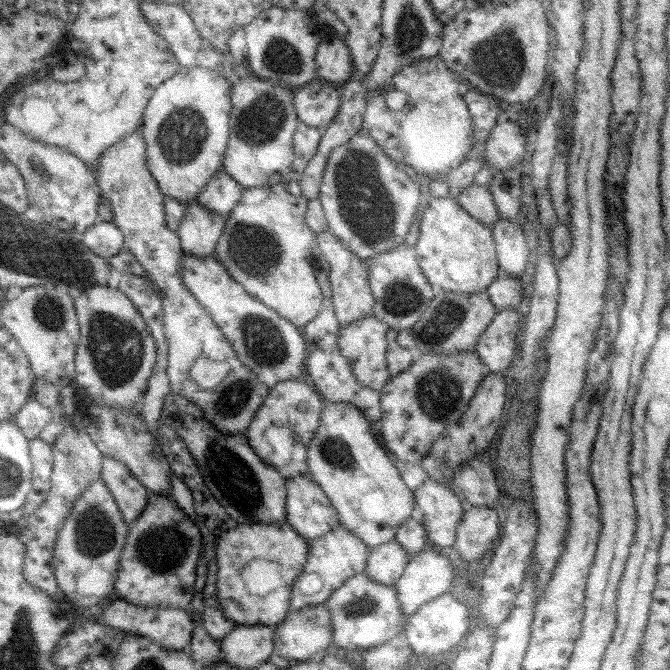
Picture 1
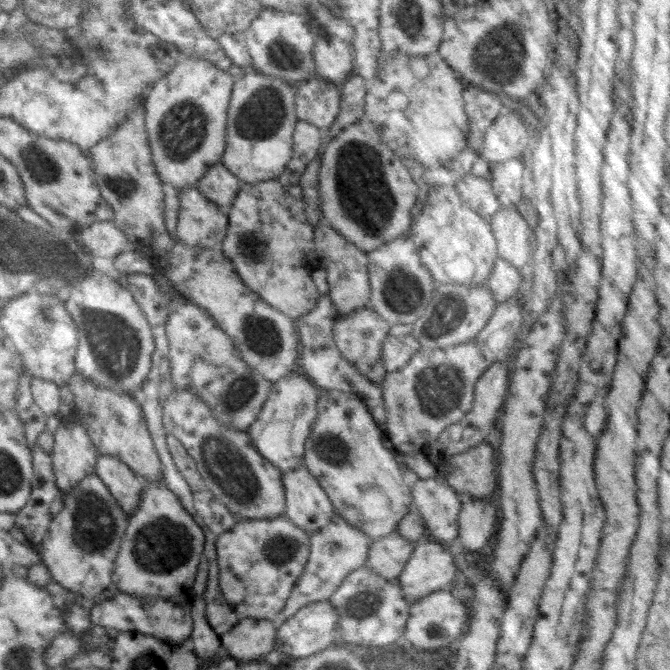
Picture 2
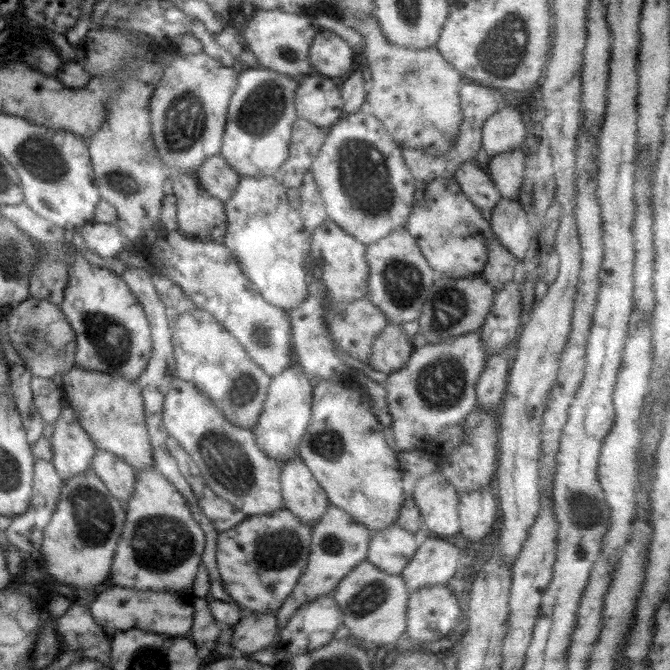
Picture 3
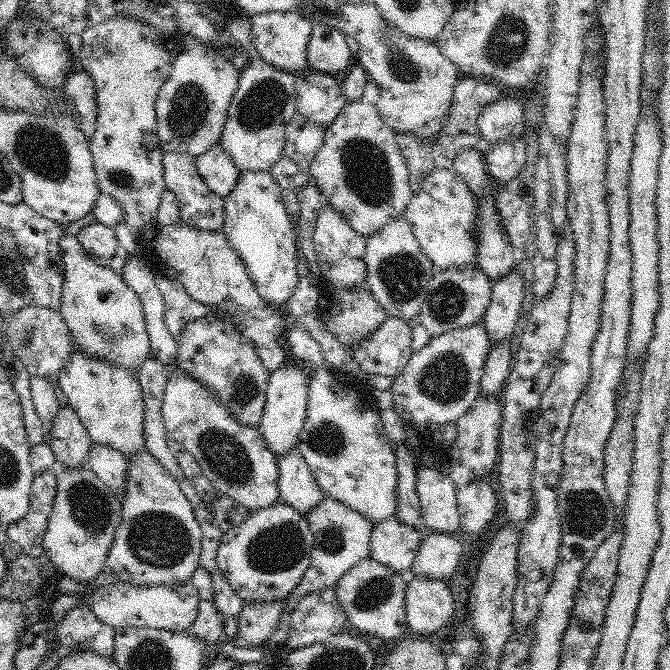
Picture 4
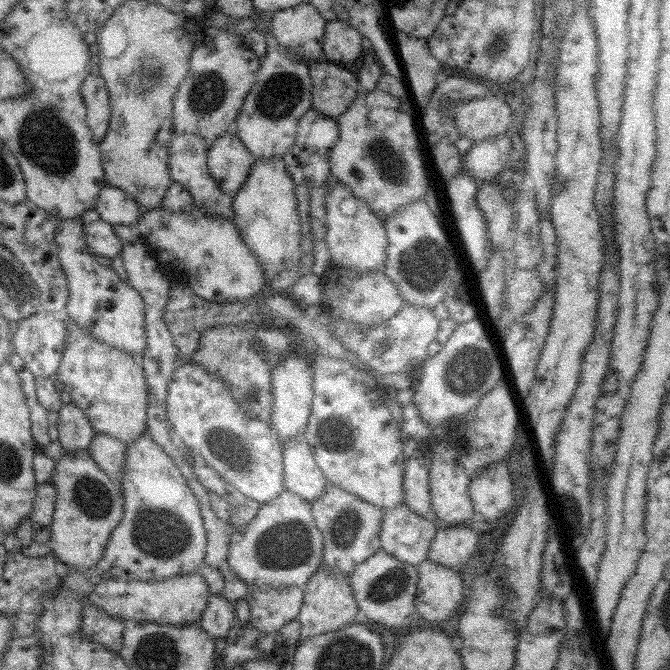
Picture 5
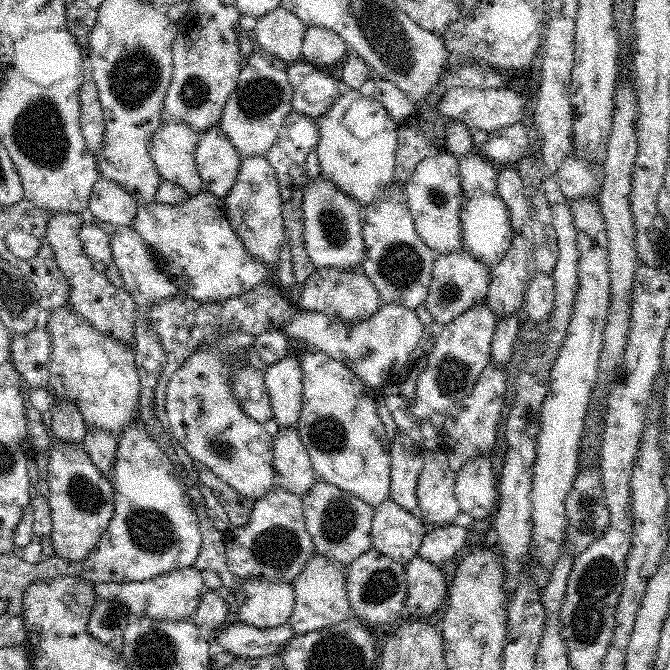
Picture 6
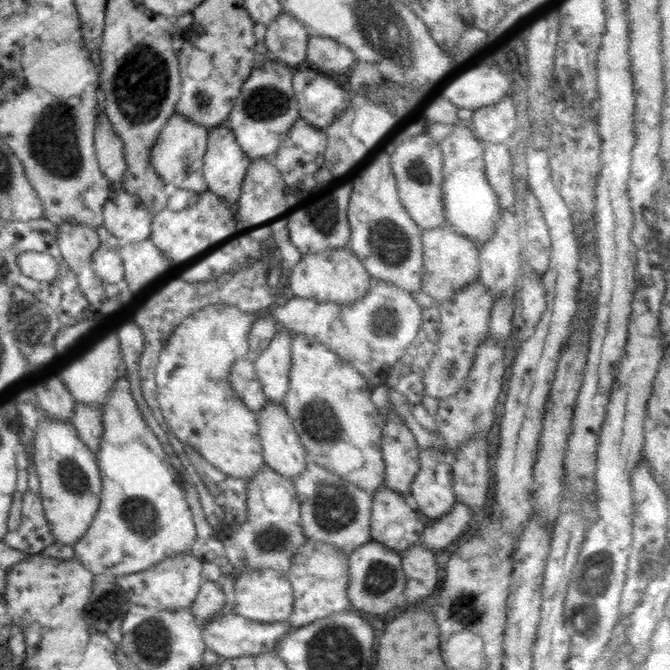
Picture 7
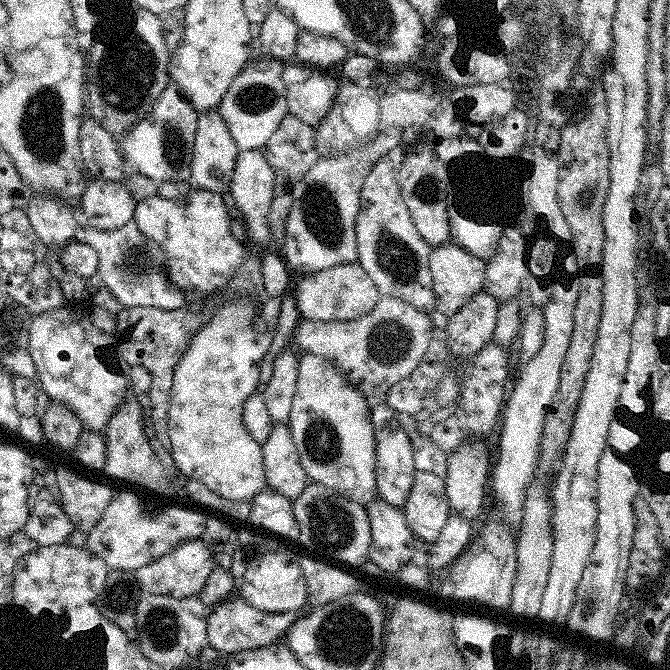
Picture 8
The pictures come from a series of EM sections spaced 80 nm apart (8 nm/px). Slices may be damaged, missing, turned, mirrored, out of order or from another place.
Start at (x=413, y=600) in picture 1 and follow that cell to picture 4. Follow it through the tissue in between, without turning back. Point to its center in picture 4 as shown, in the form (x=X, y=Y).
(x=439, y=556)

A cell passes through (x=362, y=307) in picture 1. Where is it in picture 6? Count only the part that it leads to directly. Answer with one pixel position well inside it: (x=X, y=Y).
(x=333, y=222)

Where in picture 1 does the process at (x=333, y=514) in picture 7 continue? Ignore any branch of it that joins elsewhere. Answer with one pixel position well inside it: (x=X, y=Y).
(x=338, y=556)

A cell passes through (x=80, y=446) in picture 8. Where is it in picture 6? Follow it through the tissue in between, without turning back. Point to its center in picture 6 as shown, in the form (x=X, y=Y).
(x=101, y=447)

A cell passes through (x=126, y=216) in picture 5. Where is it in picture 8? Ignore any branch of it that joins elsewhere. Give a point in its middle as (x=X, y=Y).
(x=109, y=206)

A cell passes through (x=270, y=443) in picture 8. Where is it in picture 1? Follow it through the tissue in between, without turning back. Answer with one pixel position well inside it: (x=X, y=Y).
(x=310, y=512)

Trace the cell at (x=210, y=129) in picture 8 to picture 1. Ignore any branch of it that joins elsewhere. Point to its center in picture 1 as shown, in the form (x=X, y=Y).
(x=222, y=195)

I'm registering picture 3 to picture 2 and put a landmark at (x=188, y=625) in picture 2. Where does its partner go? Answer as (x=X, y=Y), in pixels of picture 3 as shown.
(x=188, y=625)

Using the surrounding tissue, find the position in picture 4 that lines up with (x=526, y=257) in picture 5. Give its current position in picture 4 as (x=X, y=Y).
(x=544, y=252)

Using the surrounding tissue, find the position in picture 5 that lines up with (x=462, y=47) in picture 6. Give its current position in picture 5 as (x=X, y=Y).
(x=451, y=50)

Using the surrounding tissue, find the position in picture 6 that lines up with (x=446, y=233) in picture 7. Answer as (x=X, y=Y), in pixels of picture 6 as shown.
(x=458, y=249)

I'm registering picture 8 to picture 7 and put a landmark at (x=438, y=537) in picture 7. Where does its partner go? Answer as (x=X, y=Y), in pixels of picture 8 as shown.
(x=433, y=565)

